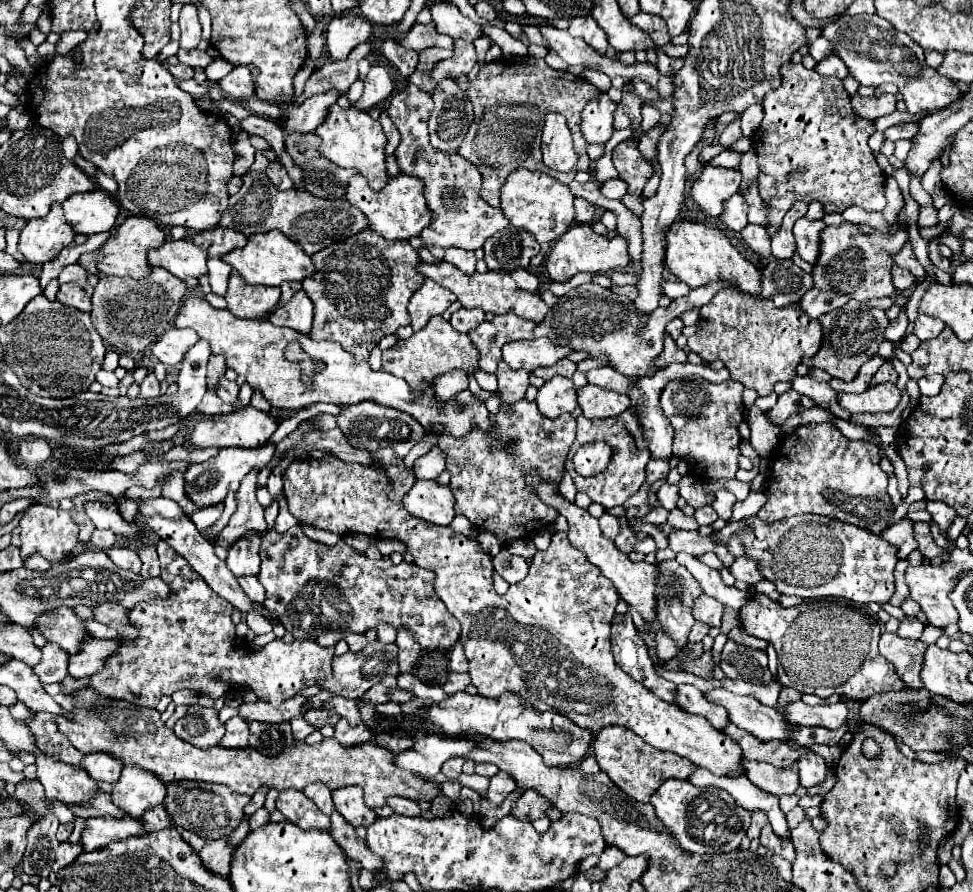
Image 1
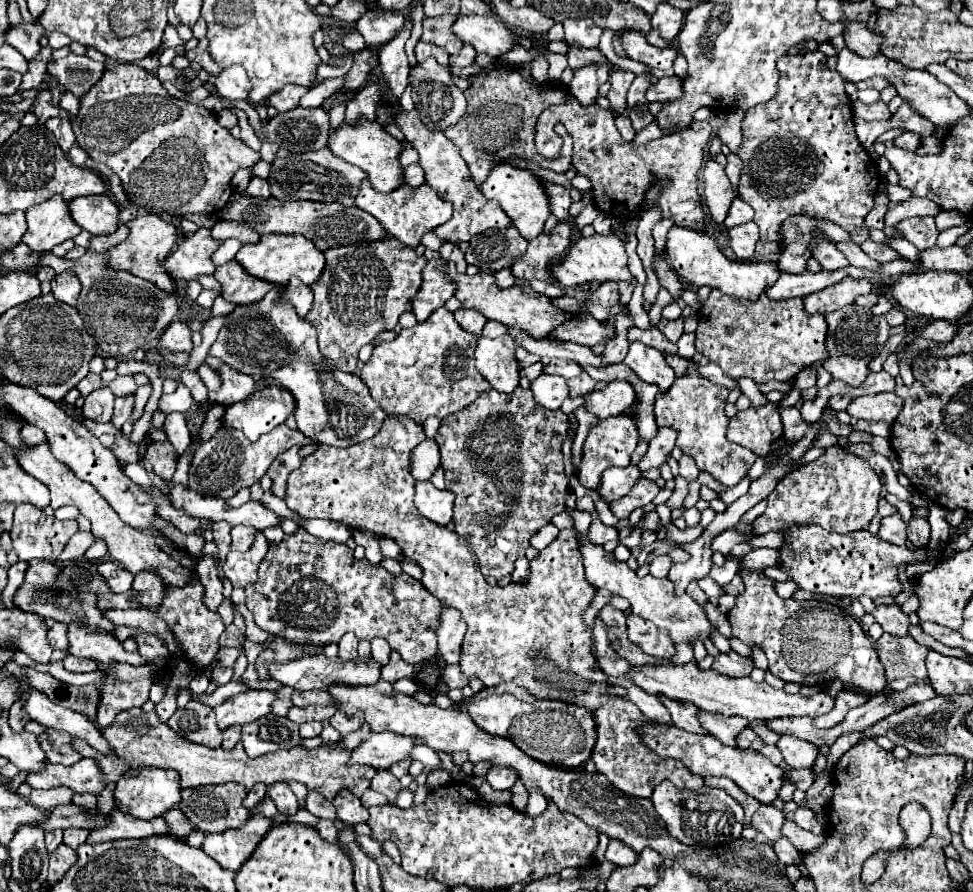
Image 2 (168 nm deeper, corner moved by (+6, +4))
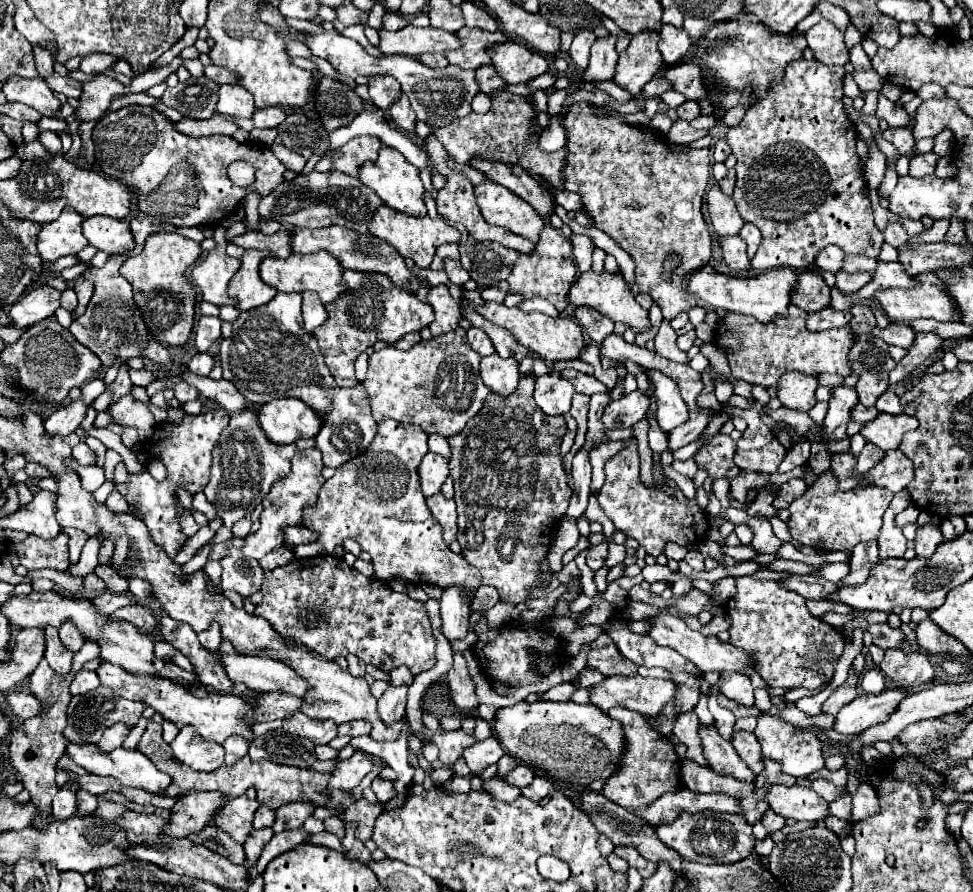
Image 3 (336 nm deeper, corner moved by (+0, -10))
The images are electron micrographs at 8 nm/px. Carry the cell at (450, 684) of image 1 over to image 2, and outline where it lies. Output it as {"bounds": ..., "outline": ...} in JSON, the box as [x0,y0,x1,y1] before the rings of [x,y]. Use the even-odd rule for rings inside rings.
{"bounds":[442,665,468,689],"outline":[[[446,665],[442,679],[450,689],[462,689],[464,685],[468,685],[468,677],[460,671],[458,665]]]}

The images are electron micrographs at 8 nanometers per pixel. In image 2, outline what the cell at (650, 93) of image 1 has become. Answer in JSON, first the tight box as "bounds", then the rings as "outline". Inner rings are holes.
{"bounds":[646,76,682,103],"outline":[[[664,76],[648,89],[646,99],[652,101],[660,101],[660,103],[672,103],[674,99],[678,101],[682,97],[682,83],[677,76]]]}

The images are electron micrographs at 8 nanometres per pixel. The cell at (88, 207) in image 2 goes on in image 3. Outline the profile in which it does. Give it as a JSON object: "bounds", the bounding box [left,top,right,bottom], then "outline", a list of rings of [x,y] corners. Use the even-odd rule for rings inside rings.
{"bounds":[82,215,134,255],"outline":[[[96,215],[84,219],[82,229],[88,243],[100,251],[106,251],[108,255],[122,255],[134,247],[128,221]]]}

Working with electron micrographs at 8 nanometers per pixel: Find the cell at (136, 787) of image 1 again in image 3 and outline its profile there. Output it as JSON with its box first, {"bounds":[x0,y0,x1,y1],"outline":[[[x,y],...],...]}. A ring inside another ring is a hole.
{"bounds":[164,791,222,837],"outline":[[[188,791],[170,809],[164,833],[170,837],[188,837],[192,831],[206,827],[222,805],[222,793],[218,791]]]}

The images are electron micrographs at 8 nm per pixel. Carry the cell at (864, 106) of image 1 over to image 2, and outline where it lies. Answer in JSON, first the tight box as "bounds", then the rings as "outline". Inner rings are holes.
{"bounds":[852,101,892,121],"outline":[[[862,101],[852,103],[854,109],[854,117],[856,119],[866,119],[866,121],[882,121],[882,119],[890,119],[892,113],[888,111],[884,101],[876,101],[872,105],[864,105]]]}

